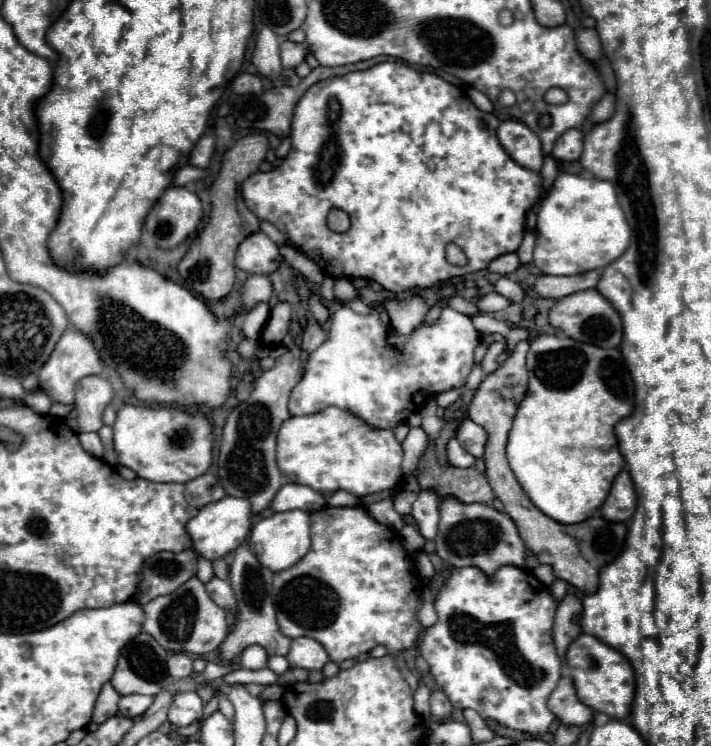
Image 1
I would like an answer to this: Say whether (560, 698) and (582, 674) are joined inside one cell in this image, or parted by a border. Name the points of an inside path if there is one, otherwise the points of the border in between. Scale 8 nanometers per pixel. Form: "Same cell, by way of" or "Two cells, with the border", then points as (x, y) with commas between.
Two cells, with the border (568, 672), (570, 676), (573, 678), (578, 698), (585, 705), (587, 705), (587, 707), (591, 707), (591, 709), (594, 709), (594, 712), (596, 714)

